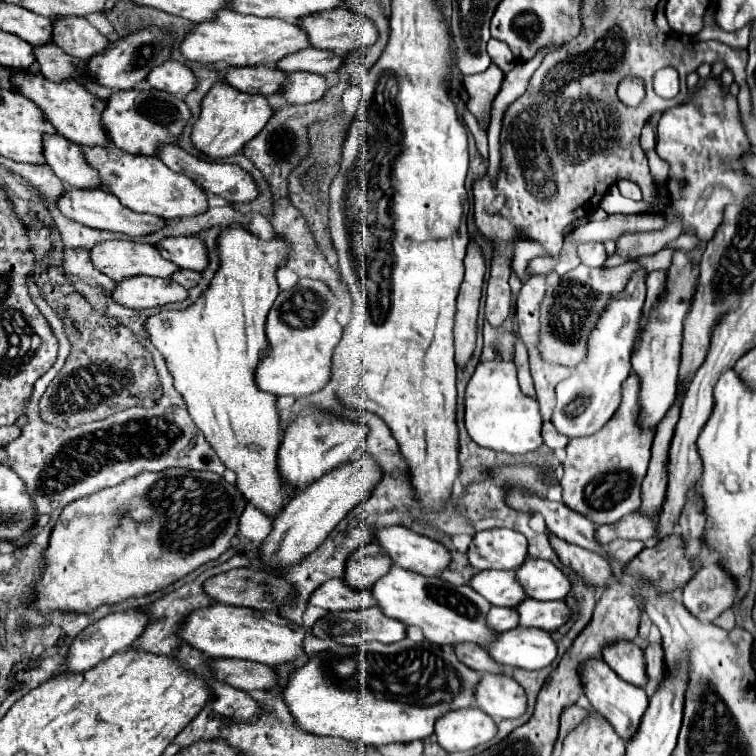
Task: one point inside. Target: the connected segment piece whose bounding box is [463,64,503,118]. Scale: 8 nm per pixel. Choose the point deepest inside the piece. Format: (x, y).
(482, 88)

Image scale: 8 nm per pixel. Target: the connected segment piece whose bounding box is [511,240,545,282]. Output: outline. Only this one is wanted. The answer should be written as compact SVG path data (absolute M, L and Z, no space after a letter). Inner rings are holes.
M521 240L521 242L515 244L515 256L513 256L513 262L511 262L511 270L517 274L517 278L521 282L527 280L525 268L527 268L527 262L535 256L545 256L545 250L539 244L535 244L531 240Z

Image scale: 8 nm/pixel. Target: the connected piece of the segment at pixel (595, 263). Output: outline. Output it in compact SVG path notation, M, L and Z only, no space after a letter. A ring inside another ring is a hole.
M601 242L581 244L581 246L577 248L577 252L579 252L581 262L583 262L583 264L587 264L587 266L591 266L591 268L601 268L601 266L603 266L603 262L605 262L605 258L607 258L605 248L603 248L603 244L601 244Z

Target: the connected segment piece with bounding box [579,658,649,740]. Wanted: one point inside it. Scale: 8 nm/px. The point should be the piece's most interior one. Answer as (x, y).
(623, 704)

